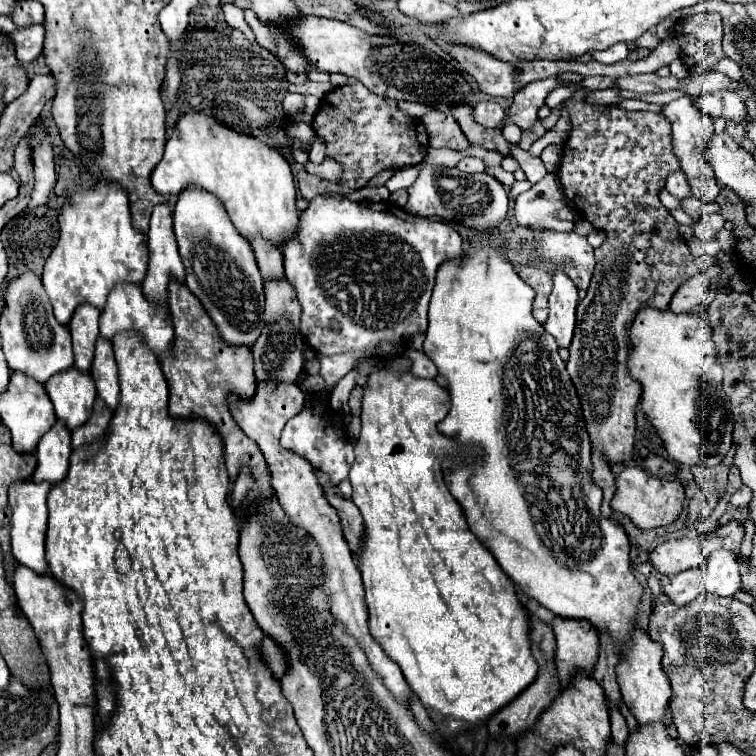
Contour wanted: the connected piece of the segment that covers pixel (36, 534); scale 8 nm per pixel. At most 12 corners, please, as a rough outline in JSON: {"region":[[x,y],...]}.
{"region":[[48,482],[8,492],[12,554],[46,574]]}

